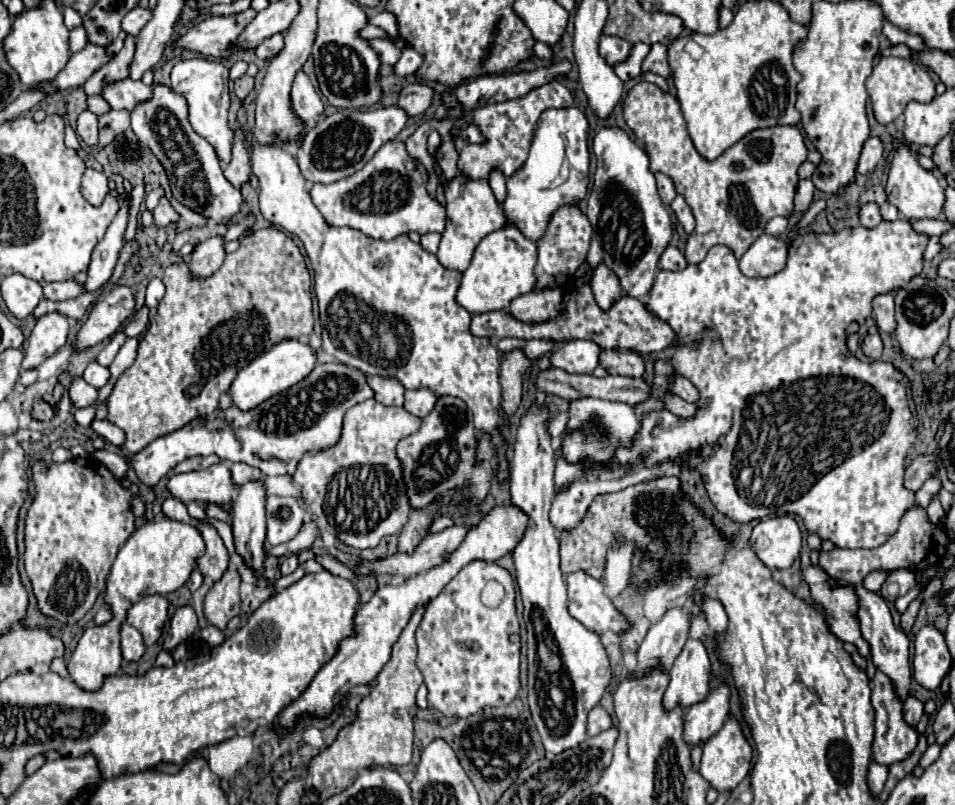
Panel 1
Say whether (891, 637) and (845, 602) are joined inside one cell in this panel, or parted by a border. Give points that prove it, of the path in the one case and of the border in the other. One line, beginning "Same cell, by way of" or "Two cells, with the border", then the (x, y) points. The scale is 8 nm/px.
Two cells, with the border (851, 586), (854, 588), (856, 597), (858, 598), (858, 610), (856, 611), (856, 619), (858, 620), (858, 625), (860, 626), (860, 633), (867, 642)

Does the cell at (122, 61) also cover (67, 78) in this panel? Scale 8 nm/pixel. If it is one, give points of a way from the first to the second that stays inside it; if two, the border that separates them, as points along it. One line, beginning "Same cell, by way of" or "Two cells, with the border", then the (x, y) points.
Two cells, with the border (82, 86), (94, 71), (97, 71), (100, 67), (104, 66), (104, 63), (110, 61), (111, 56)

